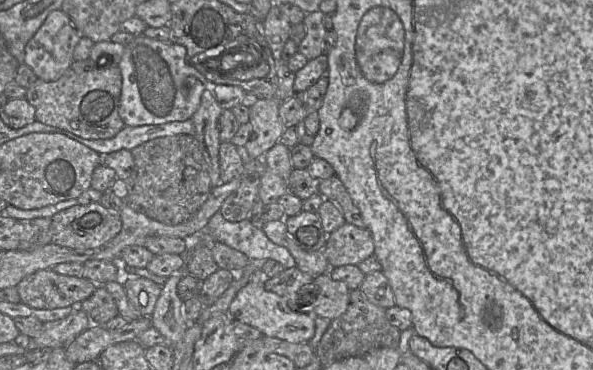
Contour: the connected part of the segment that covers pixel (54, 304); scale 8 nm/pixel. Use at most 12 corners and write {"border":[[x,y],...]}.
{"border":[[52,269],[36,271],[17,287],[37,309],[78,306],[97,284]]}

